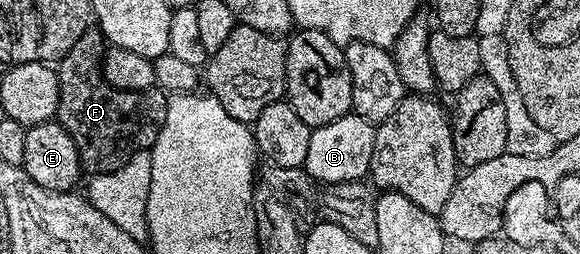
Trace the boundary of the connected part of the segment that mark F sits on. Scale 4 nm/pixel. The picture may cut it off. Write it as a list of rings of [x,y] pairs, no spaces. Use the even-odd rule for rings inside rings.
[[[90,30],[85,32],[83,38],[79,38],[79,42],[75,42],[75,46],[71,46],[71,50],[67,50],[67,54],[55,64],[59,82],[59,106],[55,119],[63,126],[63,130],[67,130],[67,134],[71,134],[79,150],[82,169],[89,174],[114,172],[128,164],[135,153],[152,149],[163,126],[163,118],[167,118],[169,105],[166,93],[156,87],[149,88],[146,92],[128,92],[109,85],[103,75],[106,47],[106,41],[100,31]]]

